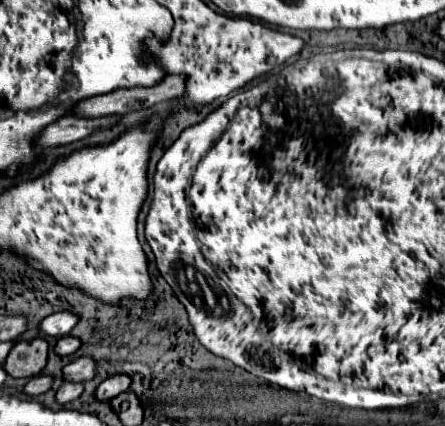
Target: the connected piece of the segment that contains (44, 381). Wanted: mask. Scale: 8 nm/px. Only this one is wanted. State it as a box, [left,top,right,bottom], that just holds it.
[25,374,53,396]

